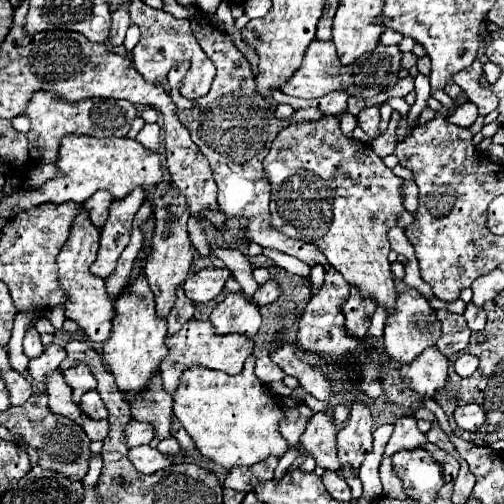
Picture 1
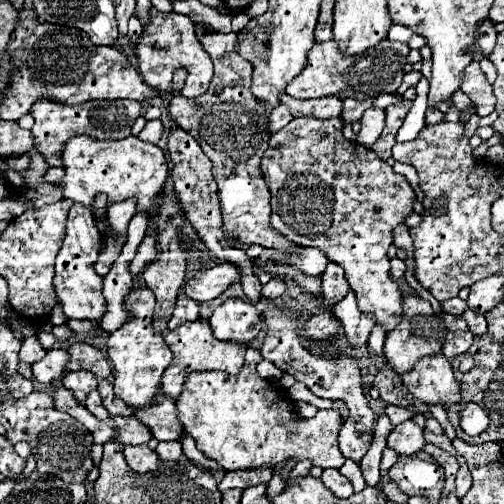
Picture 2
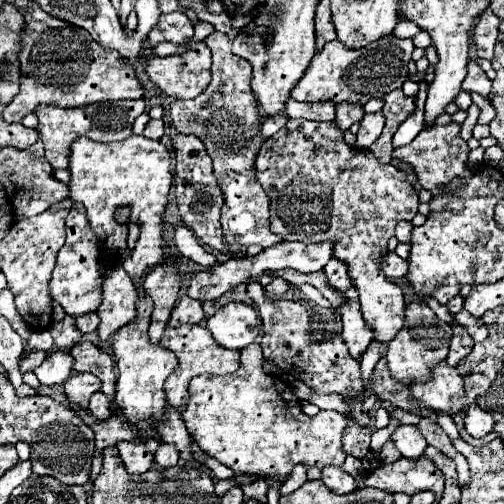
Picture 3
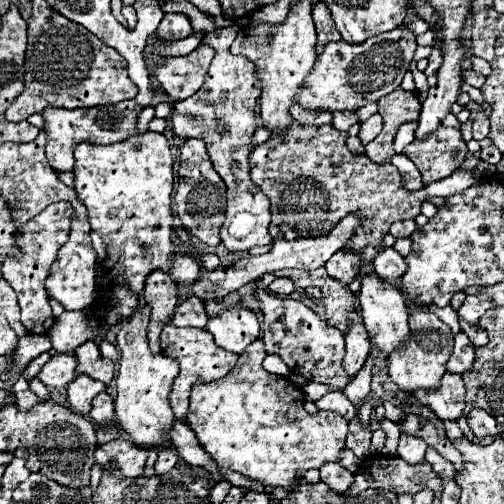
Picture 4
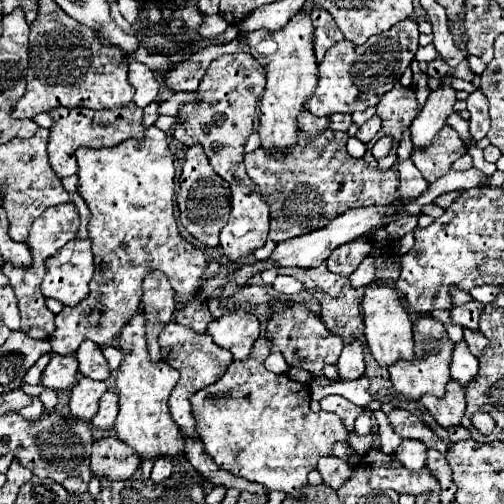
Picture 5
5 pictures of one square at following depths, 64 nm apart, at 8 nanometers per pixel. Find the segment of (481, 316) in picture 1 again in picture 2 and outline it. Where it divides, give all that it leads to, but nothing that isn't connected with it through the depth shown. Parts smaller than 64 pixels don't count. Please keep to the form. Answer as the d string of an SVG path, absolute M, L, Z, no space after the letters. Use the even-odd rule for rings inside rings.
M464 310L462 318L466 320L466 324L474 336L484 336L484 332L486 332L486 318L484 316L470 312L470 310Z

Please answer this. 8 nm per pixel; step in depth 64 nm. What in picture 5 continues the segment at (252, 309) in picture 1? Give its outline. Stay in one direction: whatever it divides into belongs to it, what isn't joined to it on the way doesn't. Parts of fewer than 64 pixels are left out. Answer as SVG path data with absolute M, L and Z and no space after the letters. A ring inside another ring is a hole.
M228 312L208 326L208 334L220 348L230 350L234 360L246 360L260 336L260 322L248 312Z

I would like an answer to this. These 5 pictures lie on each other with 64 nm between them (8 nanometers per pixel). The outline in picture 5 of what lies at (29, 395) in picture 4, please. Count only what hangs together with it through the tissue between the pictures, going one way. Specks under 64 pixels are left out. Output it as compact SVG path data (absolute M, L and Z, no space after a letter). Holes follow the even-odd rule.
M34 398L32 404L24 406L24 410L20 410L20 414L28 420L28 422L38 422L44 416L44 406L40 402L40 398Z

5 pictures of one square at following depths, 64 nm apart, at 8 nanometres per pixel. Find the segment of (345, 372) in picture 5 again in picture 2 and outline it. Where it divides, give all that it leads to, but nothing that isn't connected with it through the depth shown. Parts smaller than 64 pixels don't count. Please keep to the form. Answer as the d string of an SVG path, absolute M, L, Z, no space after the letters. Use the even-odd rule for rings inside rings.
M348 290L348 294L340 302L336 302L334 306L330 307L330 310L342 322L346 340L352 348L364 346L368 342L368 336L376 322L372 320L372 316L358 310L358 300L352 290Z

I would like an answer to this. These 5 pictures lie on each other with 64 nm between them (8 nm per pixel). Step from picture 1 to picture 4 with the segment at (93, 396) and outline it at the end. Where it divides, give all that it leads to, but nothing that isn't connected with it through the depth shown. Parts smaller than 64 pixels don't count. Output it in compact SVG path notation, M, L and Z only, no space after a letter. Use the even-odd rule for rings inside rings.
M100 392L94 402L92 402L92 412L90 412L90 420L98 426L108 426L114 422L114 400L108 392Z

